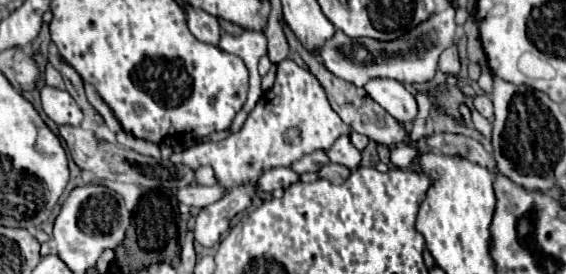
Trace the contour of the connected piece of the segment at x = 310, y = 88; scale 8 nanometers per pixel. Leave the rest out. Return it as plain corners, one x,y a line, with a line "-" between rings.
291,59
281,61
277,65
277,77
271,91
259,99
241,131
223,141
197,143
171,155
173,163
183,163
191,169
197,169
199,165
211,165
217,181
227,189
221,201
199,211
195,221
195,241
203,247
217,245
221,235
229,231
229,221
251,205
251,197
255,195
255,187
251,183
255,183
265,169
287,167
315,149
327,151
347,131
349,127
331,109
317,77
307,67
301,67

